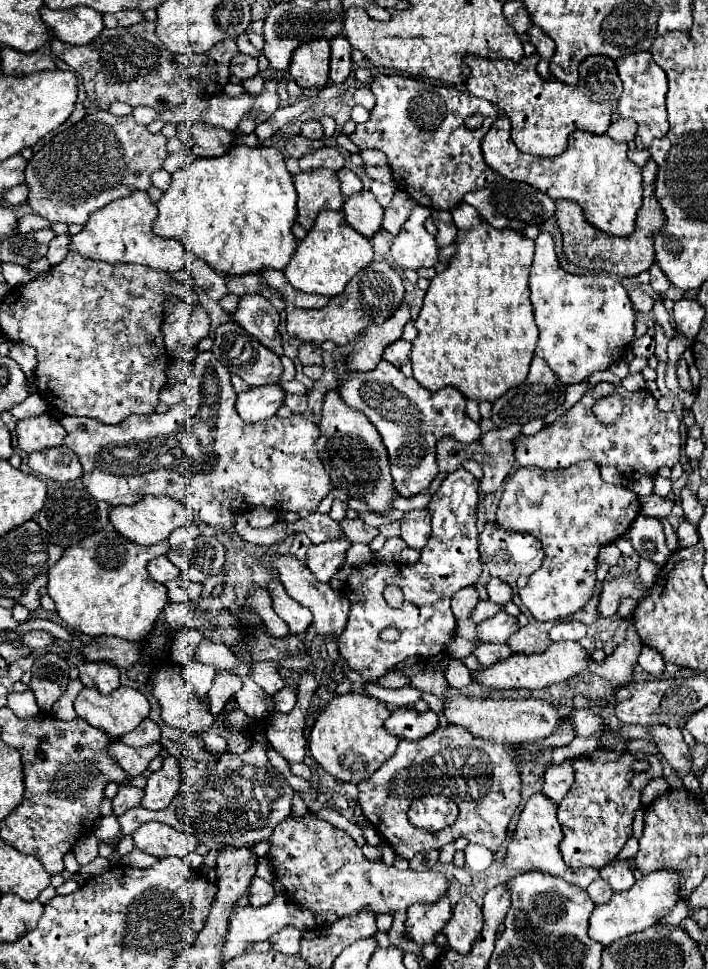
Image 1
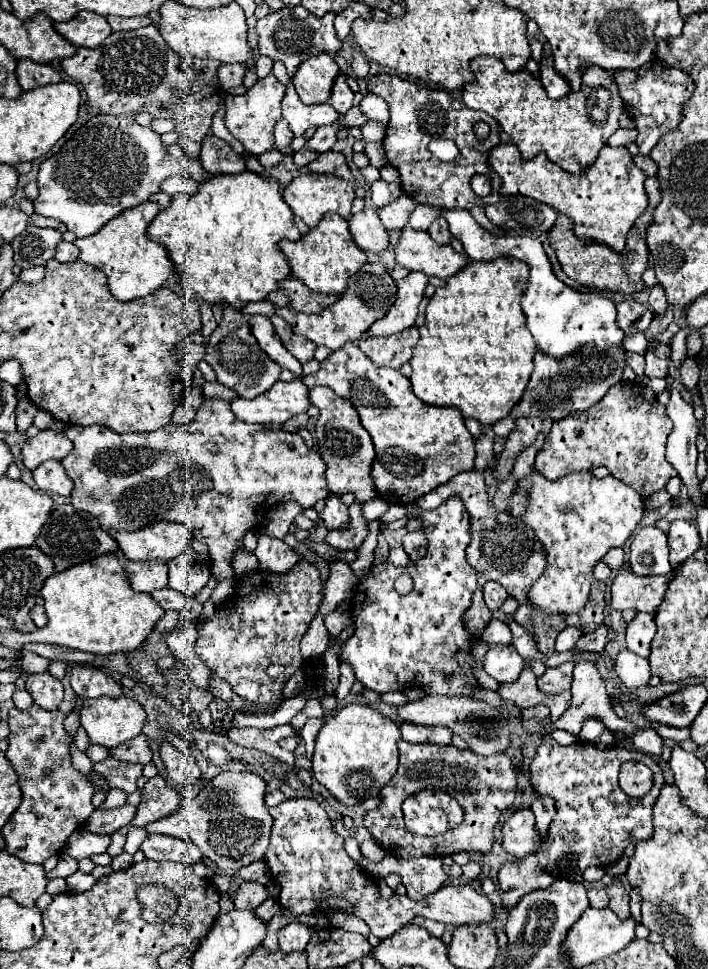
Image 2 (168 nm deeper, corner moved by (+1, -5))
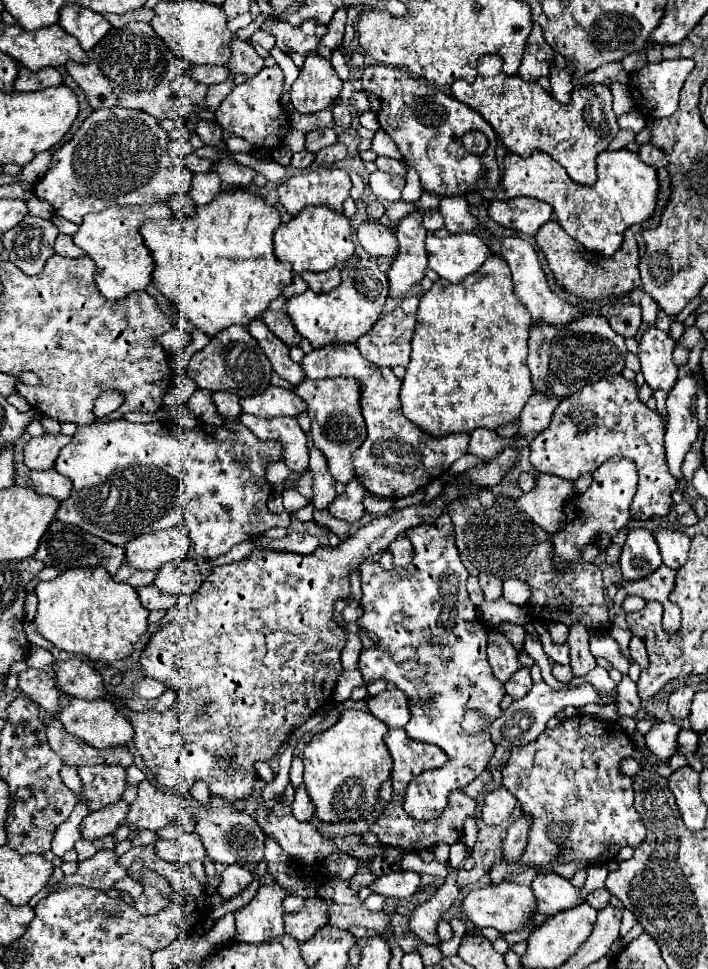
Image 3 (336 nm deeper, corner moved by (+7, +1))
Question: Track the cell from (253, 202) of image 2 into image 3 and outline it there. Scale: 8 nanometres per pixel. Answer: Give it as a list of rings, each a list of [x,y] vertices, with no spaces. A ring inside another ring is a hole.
[[[236,188],[222,190],[212,202],[196,206],[196,212],[192,216],[174,214],[168,220],[148,220],[140,226],[140,234],[144,238],[144,244],[150,248],[156,264],[156,270],[152,274],[156,288],[174,300],[184,320],[192,322],[198,330],[206,332],[212,338],[232,324],[248,326],[250,320],[262,316],[268,308],[268,302],[278,298],[280,290],[292,282],[290,264],[280,262],[274,256],[272,248],[272,236],[280,224],[282,220],[276,206],[270,206],[252,188]]]

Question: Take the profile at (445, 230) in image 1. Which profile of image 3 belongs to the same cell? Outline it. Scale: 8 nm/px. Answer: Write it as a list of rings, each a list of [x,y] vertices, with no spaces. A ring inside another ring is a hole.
[[[428,210],[426,214],[424,214],[424,228],[428,230],[428,232],[436,232],[436,230],[440,230],[444,224],[442,224],[442,216],[436,212],[436,210]]]

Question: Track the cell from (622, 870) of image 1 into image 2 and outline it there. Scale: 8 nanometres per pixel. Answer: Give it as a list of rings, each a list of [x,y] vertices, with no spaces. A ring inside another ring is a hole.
[[[620,880],[612,882],[608,888],[606,888],[608,896],[610,896],[610,910],[620,918],[620,920],[626,920],[630,916],[630,908],[628,908],[628,894],[624,890],[624,886],[620,884]]]

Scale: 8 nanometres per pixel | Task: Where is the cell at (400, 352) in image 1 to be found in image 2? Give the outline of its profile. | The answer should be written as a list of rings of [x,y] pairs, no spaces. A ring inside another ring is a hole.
[[[410,326],[404,332],[390,334],[384,338],[362,338],[358,340],[358,348],[378,366],[388,366],[388,368],[400,368],[402,364],[410,362],[412,350],[418,342],[418,328]]]

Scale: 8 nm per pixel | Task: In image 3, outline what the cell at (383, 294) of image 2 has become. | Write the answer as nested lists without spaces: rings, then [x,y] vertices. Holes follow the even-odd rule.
[[[350,260],[342,268],[342,284],[326,294],[316,294],[306,290],[304,294],[292,296],[286,300],[286,314],[290,316],[296,330],[300,330],[302,338],[306,338],[314,348],[324,348],[326,344],[346,344],[356,342],[362,334],[366,334],[384,308],[388,296],[388,278],[380,272],[376,260]]]

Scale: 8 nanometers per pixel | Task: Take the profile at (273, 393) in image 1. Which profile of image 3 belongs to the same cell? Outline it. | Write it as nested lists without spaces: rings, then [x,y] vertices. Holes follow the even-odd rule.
[[[278,386],[266,388],[260,396],[246,396],[240,400],[242,412],[254,414],[260,418],[274,418],[274,416],[296,416],[306,410],[306,402],[294,392],[284,390]]]

